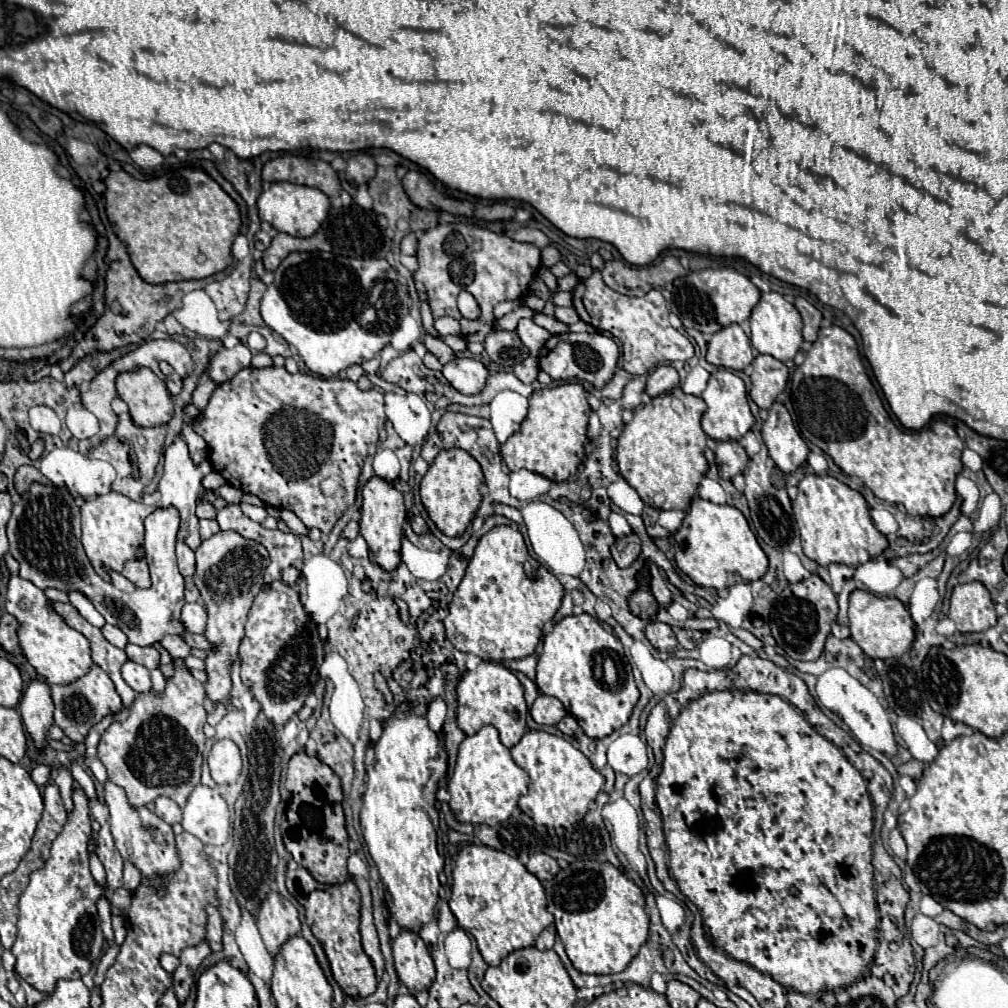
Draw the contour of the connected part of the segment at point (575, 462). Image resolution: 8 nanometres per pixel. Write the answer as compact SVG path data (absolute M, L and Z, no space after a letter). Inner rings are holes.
M563 383L533 391L529 397L529 413L521 423L521 429L501 445L501 457L509 471L529 469L553 483L561 483L569 475L575 475L585 459L583 447L587 441L589 415L591 409L581 383Z

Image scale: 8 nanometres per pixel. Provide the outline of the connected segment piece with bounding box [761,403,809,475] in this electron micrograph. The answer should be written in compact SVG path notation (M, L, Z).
M775 403L769 409L769 417L763 423L763 441L769 449L769 457L775 461L775 465L785 473L791 475L797 471L809 455L809 449L805 441L799 437L791 415L781 403Z

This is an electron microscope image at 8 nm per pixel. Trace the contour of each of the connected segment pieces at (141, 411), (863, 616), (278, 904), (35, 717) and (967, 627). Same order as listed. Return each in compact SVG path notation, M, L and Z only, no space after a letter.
M137 369L117 377L117 393L129 405L131 419L141 427L167 425L173 417L171 395L165 381L151 369Z
M853 591L849 597L849 629L851 639L863 649L865 655L871 659L891 659L907 653L913 645L915 623L907 611L907 607L895 599L887 597L881 599L867 591Z
M273 891L263 901L257 913L257 927L273 959L275 955L279 955L279 947L283 947L283 943L287 943L291 935L301 933L297 909L287 899L283 899L279 893L273 893Z
M35 679L27 685L19 701L19 713L35 747L43 751L47 745L49 727L53 725L53 703L49 687L43 679Z
M965 583L953 589L949 617L955 621L957 631L977 633L997 623L995 605L983 583Z

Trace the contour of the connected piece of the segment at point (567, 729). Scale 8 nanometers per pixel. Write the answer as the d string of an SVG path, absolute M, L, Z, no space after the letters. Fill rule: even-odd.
M569 713L569 715L565 715L565 717L557 723L557 729L559 729L563 735L571 735L571 733L577 729L577 719Z

